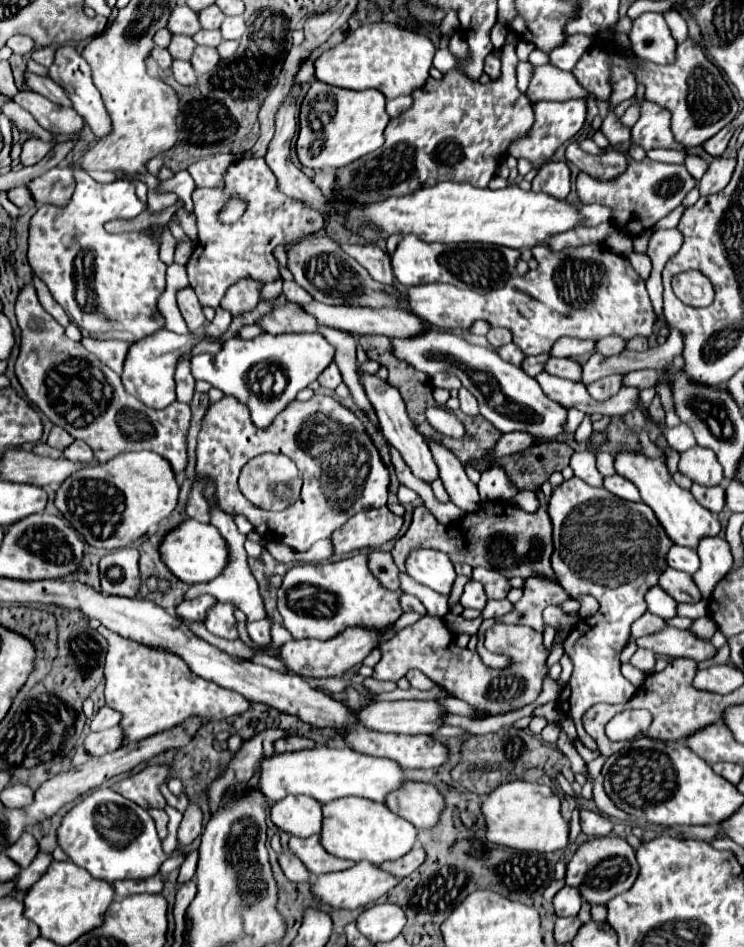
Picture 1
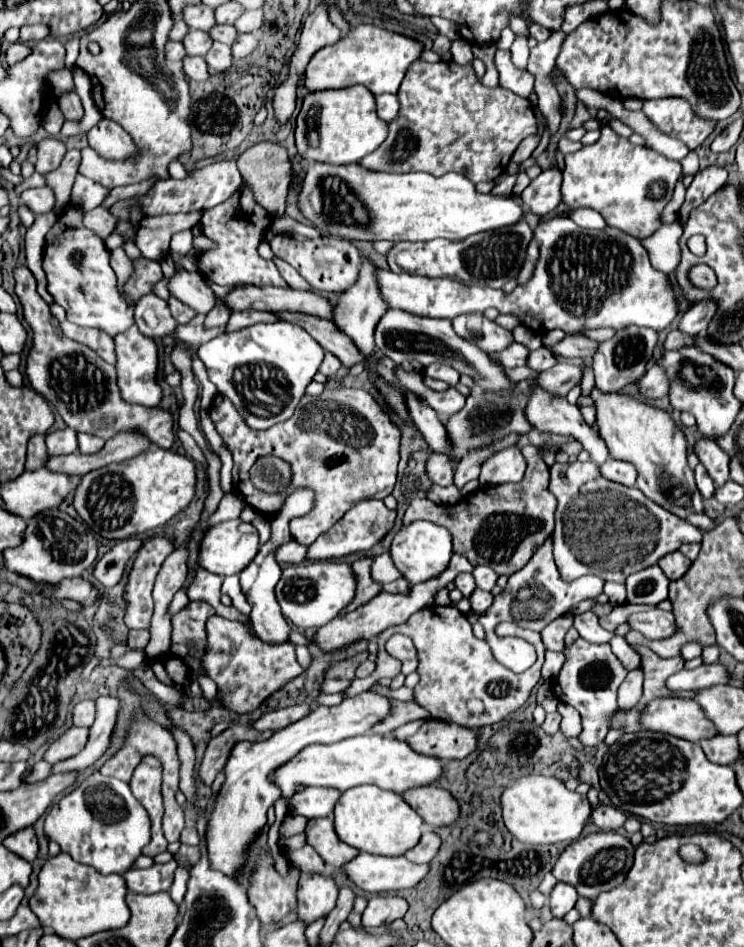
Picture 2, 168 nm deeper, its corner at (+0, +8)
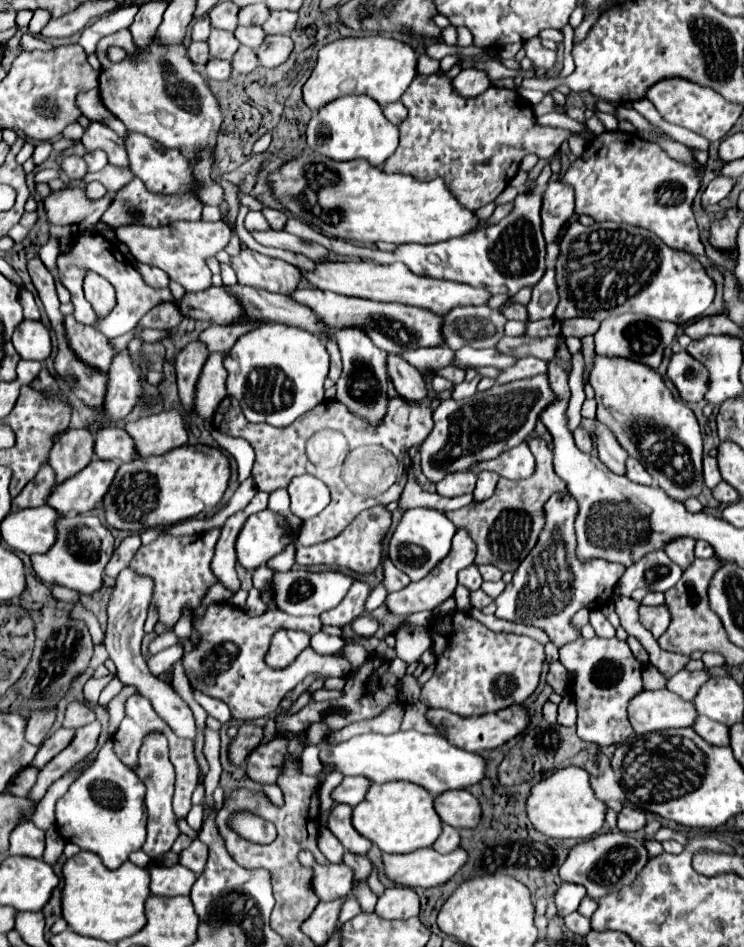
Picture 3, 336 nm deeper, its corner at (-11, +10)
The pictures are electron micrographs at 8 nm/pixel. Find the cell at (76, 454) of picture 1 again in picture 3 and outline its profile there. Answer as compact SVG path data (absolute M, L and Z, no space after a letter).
M110 426L102 428L96 434L96 456L102 460L120 460L120 462L132 462L136 460L136 444L132 436L122 426Z

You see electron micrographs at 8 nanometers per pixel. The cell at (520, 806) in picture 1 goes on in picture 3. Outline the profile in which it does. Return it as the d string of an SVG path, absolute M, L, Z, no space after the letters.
M568 766L556 770L550 778L538 782L528 796L528 818L538 832L550 838L590 838L604 826L608 806L594 796L590 786L590 774L580 766Z

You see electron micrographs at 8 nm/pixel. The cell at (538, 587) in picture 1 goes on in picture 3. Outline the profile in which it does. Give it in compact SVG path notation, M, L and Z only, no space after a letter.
M556 492L544 504L546 524L532 552L516 568L512 582L496 598L496 618L510 622L524 622L544 628L552 642L562 648L580 638L580 628L572 624L572 616L580 608L596 608L612 598L614 586L624 574L622 564L606 560L580 562L576 556L574 520L578 516L578 502L568 492Z

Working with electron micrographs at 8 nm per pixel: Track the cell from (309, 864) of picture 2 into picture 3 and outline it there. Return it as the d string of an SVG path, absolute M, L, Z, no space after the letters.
M322 828L320 830L320 838L318 838L318 846L320 846L320 852L328 856L328 862L342 862L342 854L344 854L344 846L338 842L338 838L328 830L328 828Z

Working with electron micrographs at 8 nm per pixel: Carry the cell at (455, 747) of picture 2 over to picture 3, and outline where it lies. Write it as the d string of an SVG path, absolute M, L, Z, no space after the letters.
M512 704L500 712L472 716L472 718L462 718L462 716L456 716L454 712L448 712L448 710L428 710L428 720L432 724L436 724L442 730L442 736L446 740L452 740L456 746L460 746L468 752L482 752L482 750L498 748L498 746L510 742L512 738L516 738L518 734L522 734L526 730L526 726L530 724L530 714L528 714L526 706Z

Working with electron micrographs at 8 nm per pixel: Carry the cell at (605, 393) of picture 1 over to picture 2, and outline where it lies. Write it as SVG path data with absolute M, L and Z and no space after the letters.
M627 326L627 328L617 330L617 334L611 340L601 342L597 354L593 356L595 386L603 394L611 394L611 392L623 390L627 384L639 380L645 374L645 364L649 364L655 344L657 344L657 332L655 330L639 328L639 326Z

